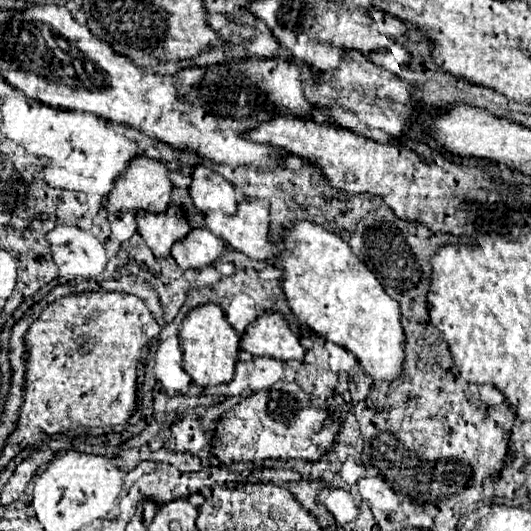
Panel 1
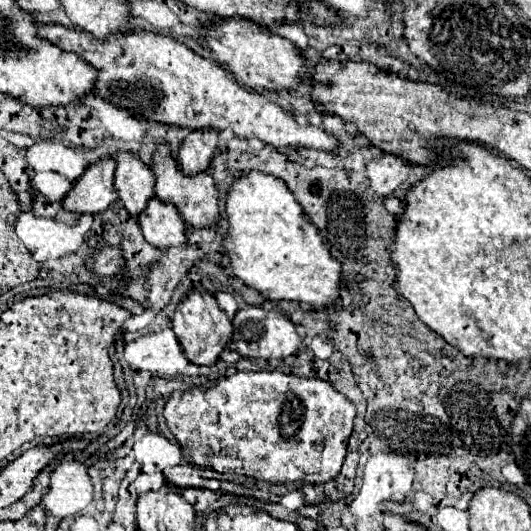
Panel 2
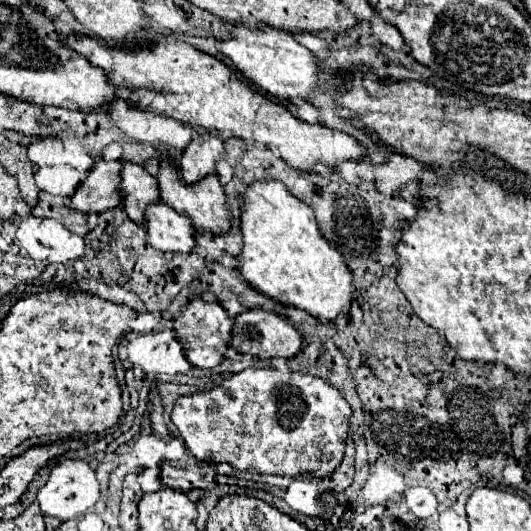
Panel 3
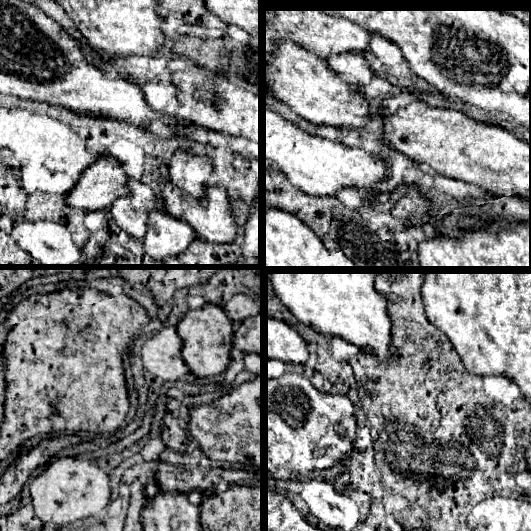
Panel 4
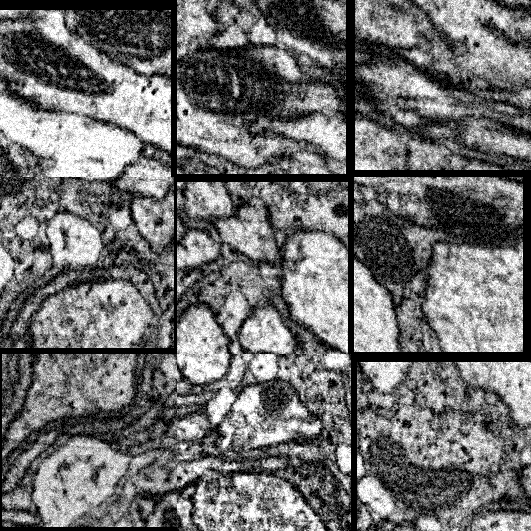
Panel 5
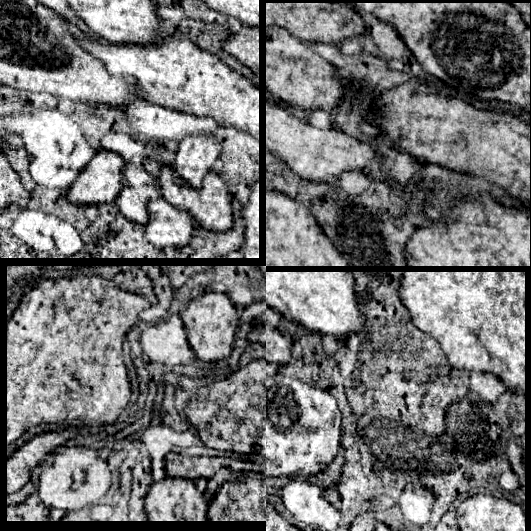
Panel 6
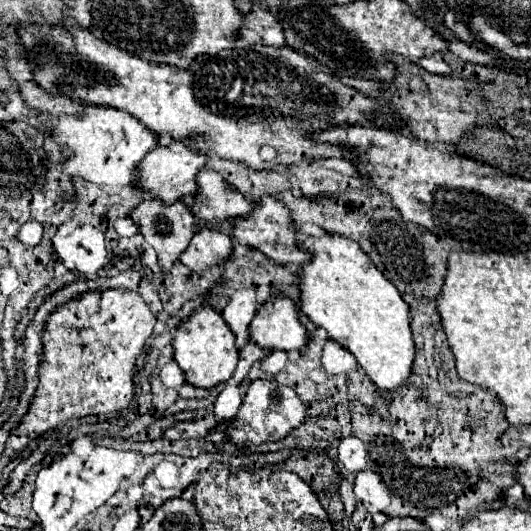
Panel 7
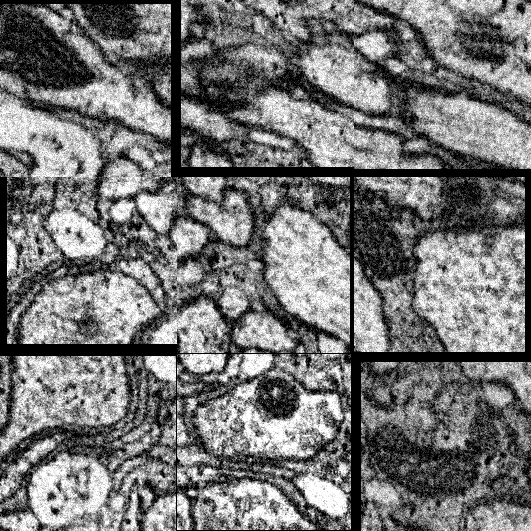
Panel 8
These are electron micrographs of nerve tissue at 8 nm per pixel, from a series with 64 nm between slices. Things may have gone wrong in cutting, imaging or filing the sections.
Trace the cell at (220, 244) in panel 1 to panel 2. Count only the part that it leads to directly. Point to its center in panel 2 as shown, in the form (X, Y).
(161, 224)

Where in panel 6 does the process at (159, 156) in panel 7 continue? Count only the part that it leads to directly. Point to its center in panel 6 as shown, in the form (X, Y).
(100, 183)

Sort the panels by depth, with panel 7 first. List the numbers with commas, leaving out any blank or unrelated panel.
7, 5, 1, 8, 4, 6, 3, 2

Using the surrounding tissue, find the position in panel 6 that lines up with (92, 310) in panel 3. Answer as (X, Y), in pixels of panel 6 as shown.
(98, 300)

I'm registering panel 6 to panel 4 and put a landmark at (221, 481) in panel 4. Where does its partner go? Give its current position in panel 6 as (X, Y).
(226, 469)

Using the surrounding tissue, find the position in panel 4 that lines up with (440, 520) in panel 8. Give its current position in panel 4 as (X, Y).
(443, 519)

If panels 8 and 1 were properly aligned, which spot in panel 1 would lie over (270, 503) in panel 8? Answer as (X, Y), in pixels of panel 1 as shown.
(277, 511)

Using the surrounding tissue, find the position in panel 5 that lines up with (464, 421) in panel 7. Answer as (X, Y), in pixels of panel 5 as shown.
(467, 428)

